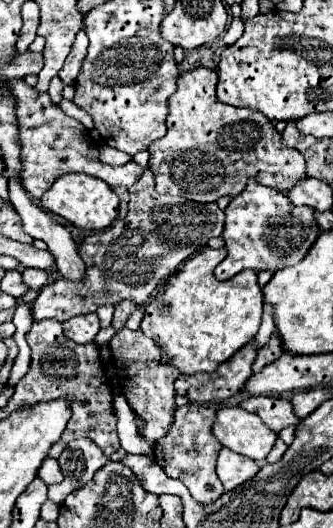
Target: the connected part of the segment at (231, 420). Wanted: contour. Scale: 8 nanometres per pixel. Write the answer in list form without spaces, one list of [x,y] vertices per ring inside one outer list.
[[[239,406],[217,410],[213,434],[225,448],[253,460],[263,460],[277,440],[277,434],[269,430],[257,414]]]

